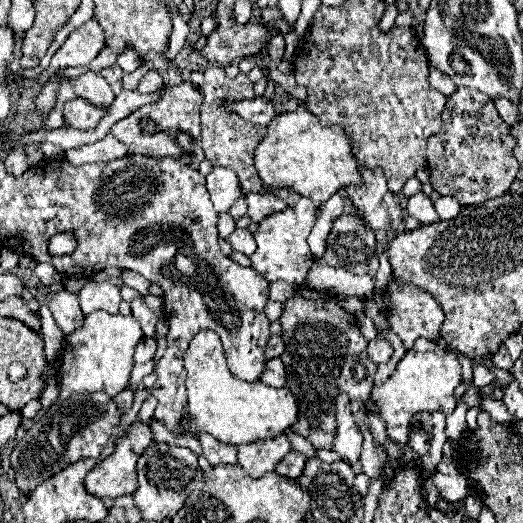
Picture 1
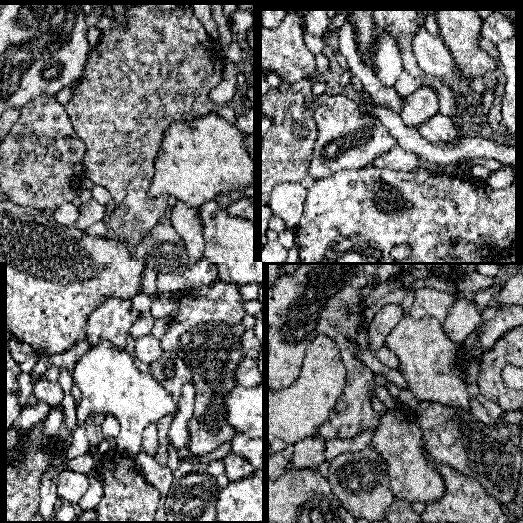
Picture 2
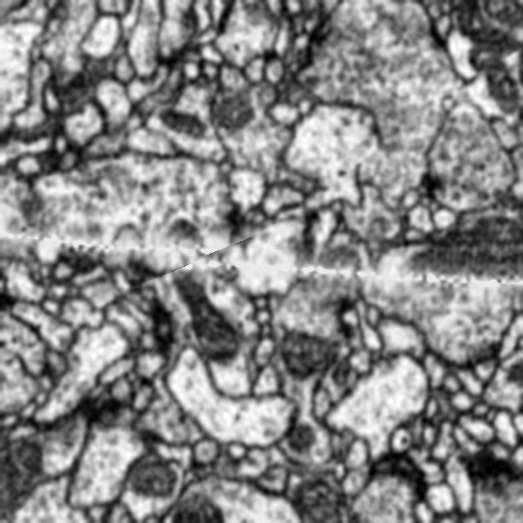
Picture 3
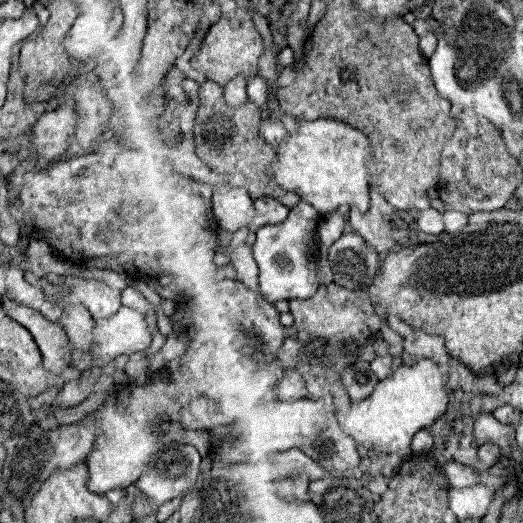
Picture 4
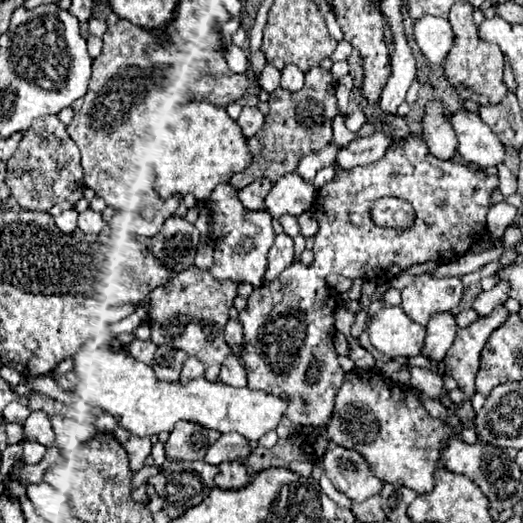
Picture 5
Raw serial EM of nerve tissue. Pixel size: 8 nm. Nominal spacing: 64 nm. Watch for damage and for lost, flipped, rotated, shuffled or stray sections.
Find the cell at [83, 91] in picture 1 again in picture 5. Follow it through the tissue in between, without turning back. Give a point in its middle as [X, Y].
[443, 142]

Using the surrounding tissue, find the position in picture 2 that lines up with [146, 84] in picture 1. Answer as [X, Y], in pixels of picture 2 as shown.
[368, 95]

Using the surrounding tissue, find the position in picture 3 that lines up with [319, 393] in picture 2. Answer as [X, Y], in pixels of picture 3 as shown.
[191, 397]

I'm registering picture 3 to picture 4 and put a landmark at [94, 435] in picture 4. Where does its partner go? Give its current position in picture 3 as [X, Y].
[77, 451]

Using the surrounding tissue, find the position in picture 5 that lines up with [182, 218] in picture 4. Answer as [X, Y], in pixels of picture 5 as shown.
[342, 200]

